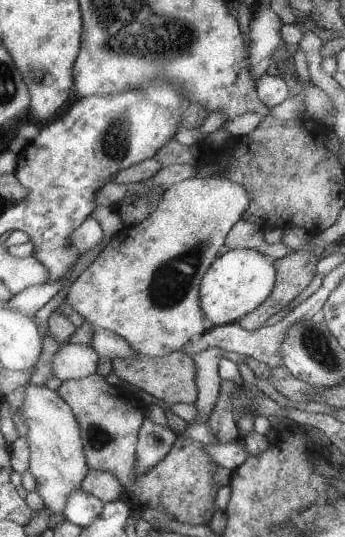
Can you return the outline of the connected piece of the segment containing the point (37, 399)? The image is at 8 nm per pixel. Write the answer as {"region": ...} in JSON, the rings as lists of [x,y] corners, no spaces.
{"region":[[[27,383],[17,389],[24,391],[24,401],[20,409],[28,426],[28,434],[25,437],[30,446],[29,471],[36,479],[35,491],[54,514],[62,514],[67,498],[81,488],[81,482],[90,470],[83,453],[75,416],[68,403],[65,403],[56,391],[50,391],[46,386],[38,387]]]}

